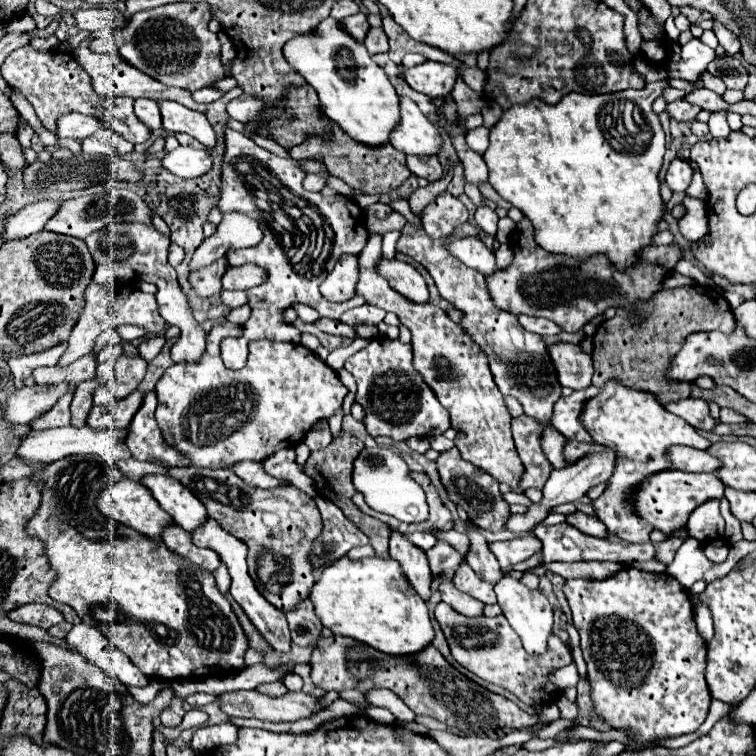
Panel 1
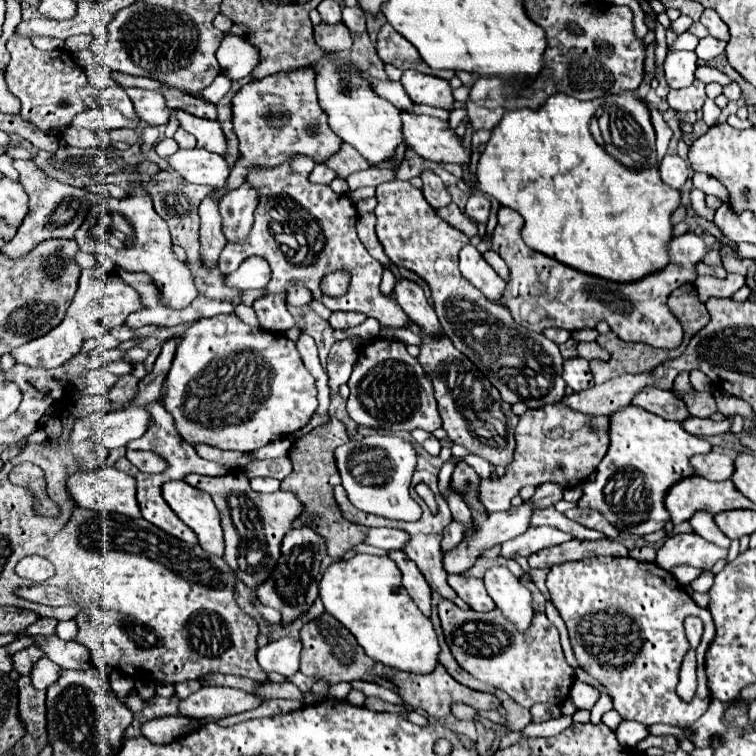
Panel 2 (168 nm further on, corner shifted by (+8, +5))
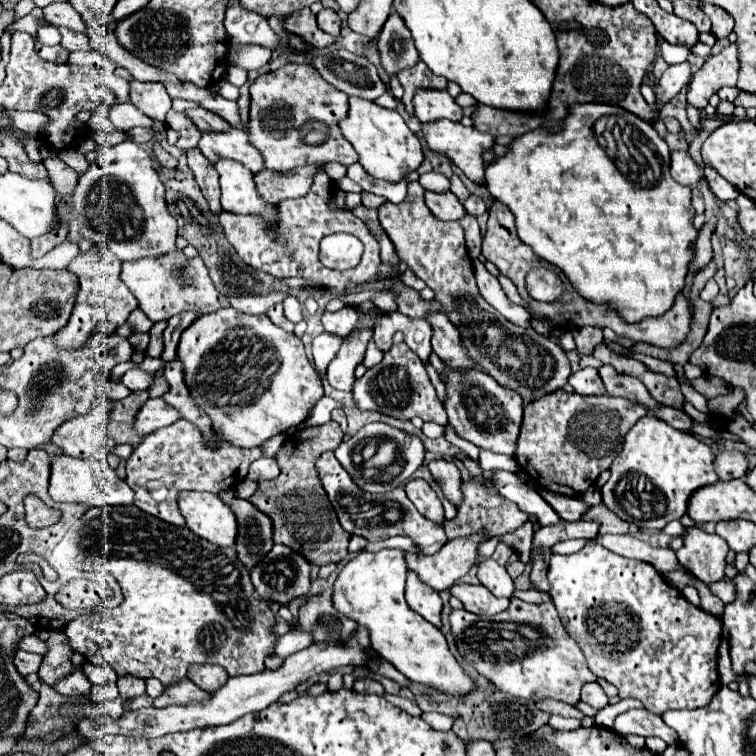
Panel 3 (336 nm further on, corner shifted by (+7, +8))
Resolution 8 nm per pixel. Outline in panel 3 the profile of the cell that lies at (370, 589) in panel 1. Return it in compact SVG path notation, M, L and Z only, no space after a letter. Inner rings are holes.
M387 548L375 554L361 552L341 570L333 588L333 604L339 612L353 618L357 624L367 626L373 650L381 658L391 662L405 678L415 684L435 688L447 696L465 698L475 690L475 680L465 674L461 664L449 652L447 640L441 630L409 610L405 602L407 570L409 568L403 550Z

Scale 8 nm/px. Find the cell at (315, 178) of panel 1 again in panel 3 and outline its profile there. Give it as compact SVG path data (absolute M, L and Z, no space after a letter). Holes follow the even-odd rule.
M327 162L325 172L327 172L327 176L329 176L331 180L339 180L339 178L343 178L343 176L347 174L347 166L343 166L343 164L339 164L339 162Z

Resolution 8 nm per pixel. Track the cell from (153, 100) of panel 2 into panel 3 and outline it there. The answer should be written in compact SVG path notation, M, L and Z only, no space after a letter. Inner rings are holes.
M131 80L131 104L155 122L165 122L165 114L171 108L171 96L161 82Z

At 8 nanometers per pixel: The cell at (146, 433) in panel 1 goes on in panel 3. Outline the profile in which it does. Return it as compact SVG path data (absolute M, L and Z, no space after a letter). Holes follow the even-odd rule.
M179 420L169 428L161 428L143 438L143 442L133 450L131 458L127 460L127 476L125 482L135 492L135 506L161 518L175 526L185 526L185 518L177 506L177 494L183 490L205 490L205 492L225 492L235 488L245 476L257 458L273 456L285 440L285 434L277 434L265 440L261 446L255 448L237 448L229 444L223 436L215 434L217 446L211 448L207 438L201 434L197 426L187 420Z

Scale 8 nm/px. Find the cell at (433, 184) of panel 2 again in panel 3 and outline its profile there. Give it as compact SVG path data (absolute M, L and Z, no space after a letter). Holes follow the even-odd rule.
M425 192L425 204L431 210L431 214L443 222L449 222L449 220L457 222L467 214L463 204L457 200L453 192L445 192L445 194Z

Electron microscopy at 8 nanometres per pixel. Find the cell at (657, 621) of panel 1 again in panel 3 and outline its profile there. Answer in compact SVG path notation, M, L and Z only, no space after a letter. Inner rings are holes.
M589 540L575 554L551 554L547 578L551 582L551 600L567 634L581 646L591 672L617 686L621 698L637 698L653 714L673 708L701 708L711 702L721 686L717 672L721 622L717 616L691 606L653 566L613 554L599 542Z

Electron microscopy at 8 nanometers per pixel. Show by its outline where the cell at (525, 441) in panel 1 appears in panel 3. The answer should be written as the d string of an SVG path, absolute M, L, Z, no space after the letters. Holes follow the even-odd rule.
M557 390L525 404L515 458L541 488L563 496L579 496L577 492L585 492L595 484L603 470L611 468L613 458L623 448L625 434L645 414L649 414L647 406L629 402L627 398L615 398L609 394L579 396Z

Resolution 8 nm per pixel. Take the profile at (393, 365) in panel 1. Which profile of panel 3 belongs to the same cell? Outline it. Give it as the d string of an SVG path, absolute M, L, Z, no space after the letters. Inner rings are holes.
M403 342L393 344L393 348L383 356L383 360L377 366L369 368L363 378L355 380L353 398L357 406L363 410L377 410L381 414L403 420L419 416L423 422L435 422L441 426L447 424L445 408L435 394L435 388L427 376L425 366L419 362L417 354L413 354L409 346L405 346Z

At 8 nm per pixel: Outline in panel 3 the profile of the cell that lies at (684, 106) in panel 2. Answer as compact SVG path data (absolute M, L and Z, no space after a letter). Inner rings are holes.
M737 44L725 46L719 54L707 58L701 70L693 74L689 84L687 102L697 106L699 110L709 104L709 98L723 86L735 86L739 76L739 58L737 58Z

